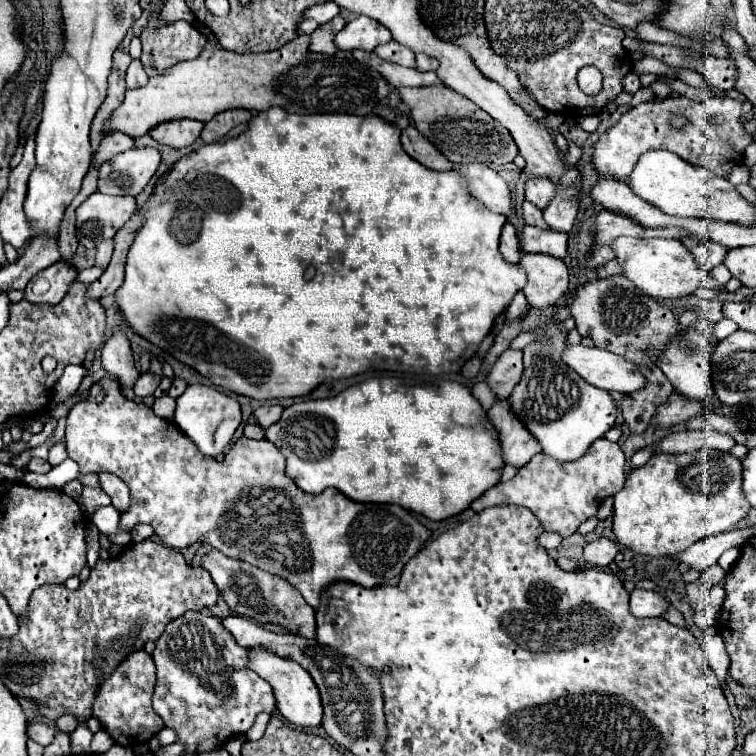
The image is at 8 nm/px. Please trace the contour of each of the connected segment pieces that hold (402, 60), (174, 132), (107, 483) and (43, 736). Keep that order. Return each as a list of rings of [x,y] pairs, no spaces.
[[[389,41],[385,45],[379,45],[375,49],[375,53],[389,63],[397,63],[403,67],[415,67],[415,53],[397,41]]]
[[[169,121],[159,129],[151,129],[151,137],[157,143],[181,149],[193,145],[199,139],[201,131],[203,131],[201,121]]]
[[[99,473],[99,483],[103,487],[103,491],[111,497],[111,505],[119,511],[125,513],[131,507],[131,491],[127,487],[125,481],[121,481],[117,475],[113,473]]]
[[[33,723],[33,725],[29,725],[29,737],[45,747],[55,739],[55,727],[51,727],[47,723]]]

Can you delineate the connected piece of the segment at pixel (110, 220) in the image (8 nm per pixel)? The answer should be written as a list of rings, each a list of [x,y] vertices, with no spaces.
[[[99,191],[89,195],[75,211],[77,241],[87,249],[95,249],[103,239],[113,239],[135,211],[137,203],[133,197],[111,197]]]

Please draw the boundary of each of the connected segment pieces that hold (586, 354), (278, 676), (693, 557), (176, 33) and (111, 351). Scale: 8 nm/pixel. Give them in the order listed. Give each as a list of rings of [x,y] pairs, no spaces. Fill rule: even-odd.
[[[581,343],[565,345],[561,349],[561,361],[589,385],[605,391],[631,393],[645,385],[645,377],[635,369],[635,365],[603,349],[585,347]]]
[[[249,649],[249,665],[257,675],[261,675],[273,687],[277,709],[289,723],[303,729],[313,729],[323,725],[323,705],[321,705],[319,689],[313,677],[301,665],[295,665],[293,661],[281,659],[279,655],[267,653],[263,649]]]
[[[747,527],[747,529],[735,529],[735,531],[729,531],[729,533],[721,533],[721,535],[715,535],[715,537],[701,539],[697,543],[693,543],[691,547],[687,547],[685,551],[677,553],[671,559],[677,565],[685,563],[691,569],[701,573],[707,567],[711,567],[713,563],[717,563],[717,559],[721,557],[723,551],[727,551],[731,547],[737,547],[737,545],[743,545],[749,539],[749,531],[751,529]]]
[[[153,9],[149,25],[139,35],[143,43],[141,63],[149,77],[153,77],[155,73],[161,73],[163,69],[175,63],[195,59],[207,43],[205,35],[185,21],[175,21],[155,29],[153,23],[155,23],[157,11],[159,9]]]
[[[115,331],[113,337],[105,341],[101,351],[101,363],[107,373],[119,379],[123,389],[131,389],[141,375],[133,365],[133,353],[129,341],[121,331]]]

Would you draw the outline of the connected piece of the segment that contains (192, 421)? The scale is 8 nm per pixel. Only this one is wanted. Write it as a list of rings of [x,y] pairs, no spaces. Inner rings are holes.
[[[189,385],[185,393],[177,399],[177,409],[173,415],[175,425],[197,445],[197,449],[205,457],[217,457],[225,445],[229,445],[235,429],[241,423],[241,409],[239,403],[209,385]],[[221,427],[221,439],[215,439],[215,431]]]

